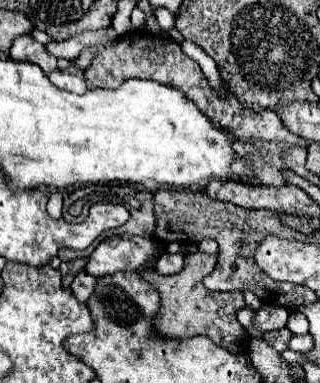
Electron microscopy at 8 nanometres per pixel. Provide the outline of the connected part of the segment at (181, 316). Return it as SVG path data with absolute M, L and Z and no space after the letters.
M197 251L197 253L185 255L185 267L181 269L181 273L163 277L159 273L143 271L141 277L161 293L161 311L159 315L155 315L153 323L161 335L167 335L173 339L205 335L211 341L215 341L219 347L225 347L231 353L239 353L239 351L243 353L249 347L249 333L239 325L235 313L237 309L245 307L245 297L241 291L227 291L227 293L209 291L201 283L203 277L215 269L215 265L217 265L217 255L207 255Z

